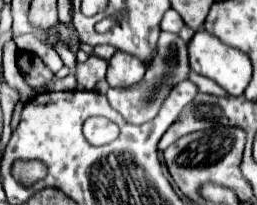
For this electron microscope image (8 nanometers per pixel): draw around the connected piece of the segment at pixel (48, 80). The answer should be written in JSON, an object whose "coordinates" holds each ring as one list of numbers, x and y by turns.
{"coordinates":[[20,53,18,67,26,83,32,89,44,89,44,87,48,87,50,91,74,91,76,89,76,77,72,73,66,78,58,79,34,53]]}

